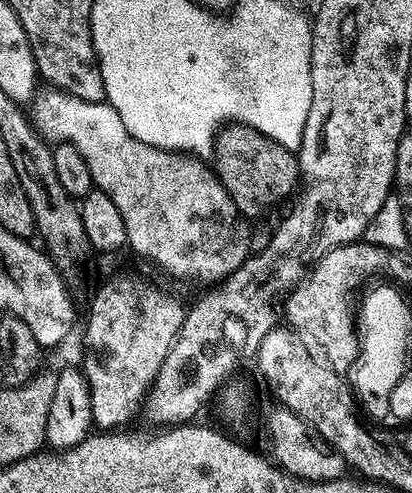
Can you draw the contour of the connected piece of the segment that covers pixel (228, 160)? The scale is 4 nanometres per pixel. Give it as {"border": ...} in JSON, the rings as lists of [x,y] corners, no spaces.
{"border":[[[248,125],[224,127],[217,135],[213,160],[217,179],[235,202],[237,211],[249,220],[263,215],[290,195],[291,198],[300,185],[301,165],[296,153]]]}

